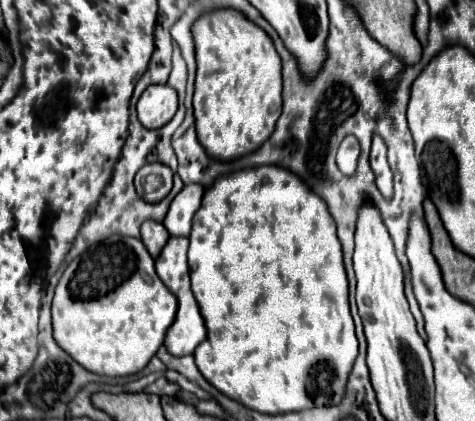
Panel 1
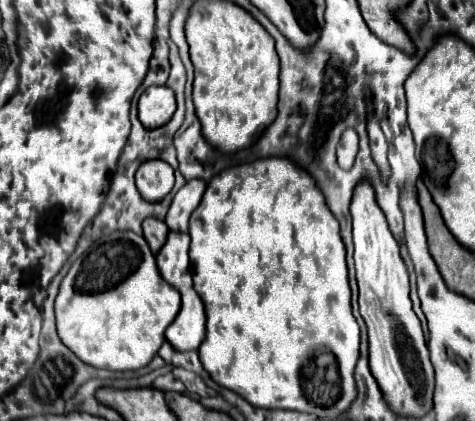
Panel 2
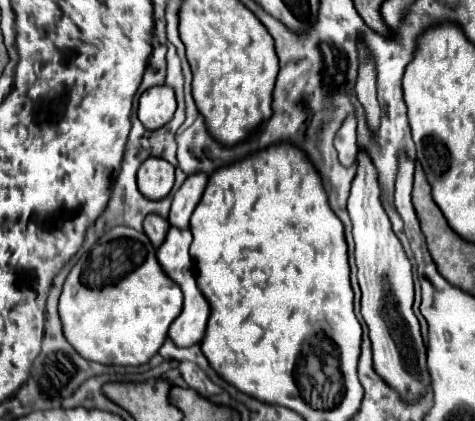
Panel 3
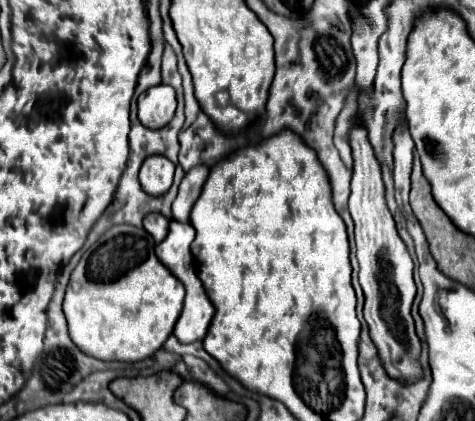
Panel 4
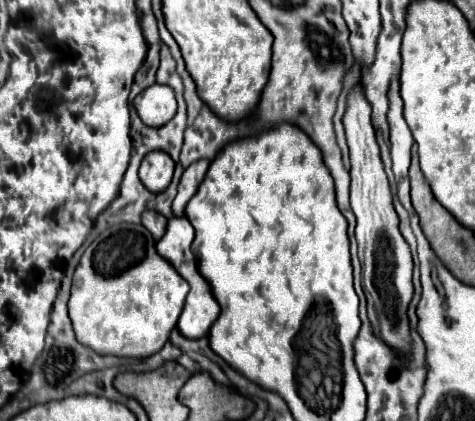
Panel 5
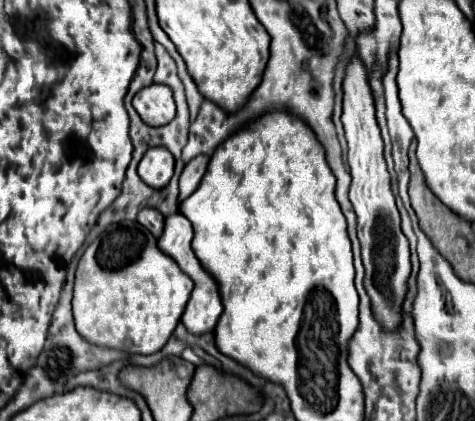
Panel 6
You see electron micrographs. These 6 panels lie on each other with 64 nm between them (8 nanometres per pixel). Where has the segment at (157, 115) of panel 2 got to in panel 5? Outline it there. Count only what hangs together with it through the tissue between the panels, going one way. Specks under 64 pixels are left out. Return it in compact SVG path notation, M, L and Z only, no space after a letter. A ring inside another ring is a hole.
M152 84L134 98L134 108L136 112L140 110L140 118L146 126L164 126L176 114L174 90L164 84Z

